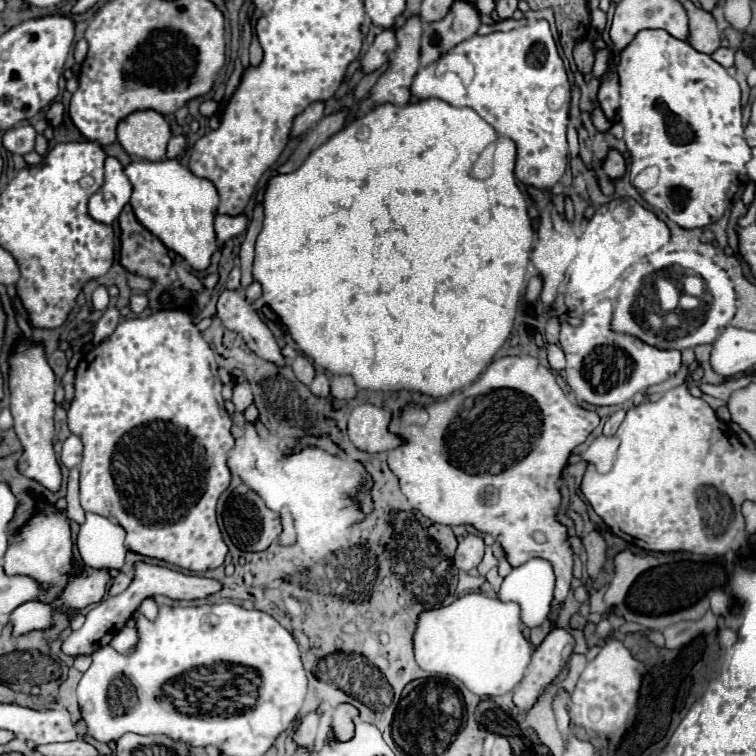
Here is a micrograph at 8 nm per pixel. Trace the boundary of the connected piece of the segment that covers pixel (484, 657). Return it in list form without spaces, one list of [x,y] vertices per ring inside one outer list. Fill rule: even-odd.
[[[467,593],[455,603],[425,611],[415,631],[415,661],[435,675],[459,679],[475,695],[505,695],[519,685],[531,661],[533,647],[521,633],[519,605],[503,603],[483,593]]]

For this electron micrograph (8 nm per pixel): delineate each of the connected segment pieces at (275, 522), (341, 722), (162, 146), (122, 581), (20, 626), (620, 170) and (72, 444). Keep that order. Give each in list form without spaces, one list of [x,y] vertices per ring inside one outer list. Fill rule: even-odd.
[[[251,489],[231,491],[223,509],[223,525],[231,541],[243,551],[263,551],[281,535],[279,515],[267,509],[263,499]],[[235,519],[241,521],[241,537],[237,535]]]
[[[343,703],[337,707],[337,711],[331,717],[331,729],[337,741],[349,741],[355,731],[355,719],[359,717],[359,709],[355,709],[349,703]]]
[[[135,111],[117,127],[117,141],[133,159],[165,159],[169,139],[169,123],[157,111]]]
[[[119,573],[113,581],[111,581],[111,587],[109,587],[109,595],[119,595],[121,591],[127,589],[127,585],[131,583],[131,575],[129,573]]]
[[[29,601],[21,607],[17,607],[11,613],[13,623],[13,635],[23,635],[33,629],[47,629],[51,625],[51,611],[53,605],[47,605],[43,601]]]
[[[611,149],[609,155],[607,155],[607,159],[605,159],[605,163],[603,163],[603,169],[605,169],[605,173],[611,179],[623,177],[625,175],[625,159],[623,159],[623,155],[619,151]]]
[[[77,435],[67,437],[67,441],[63,443],[63,451],[61,451],[61,461],[67,469],[73,469],[81,463],[81,455],[83,455],[83,443]]]

